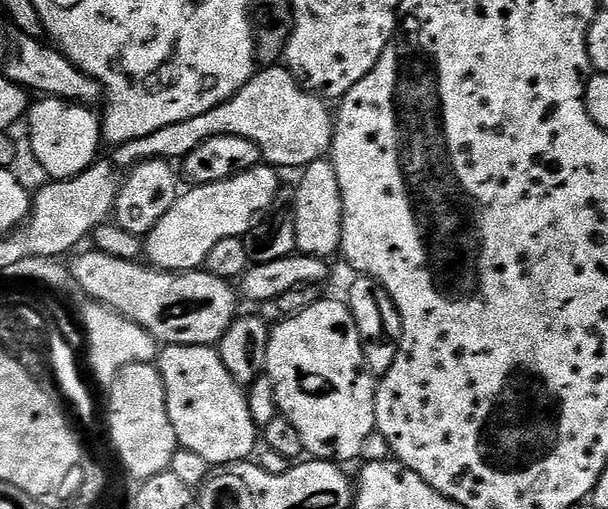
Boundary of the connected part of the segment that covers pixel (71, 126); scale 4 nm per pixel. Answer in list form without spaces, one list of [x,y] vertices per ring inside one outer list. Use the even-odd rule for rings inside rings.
[[[40,98],[27,115],[34,154],[52,180],[70,180],[91,168],[101,155],[102,120],[91,107],[55,98]]]

